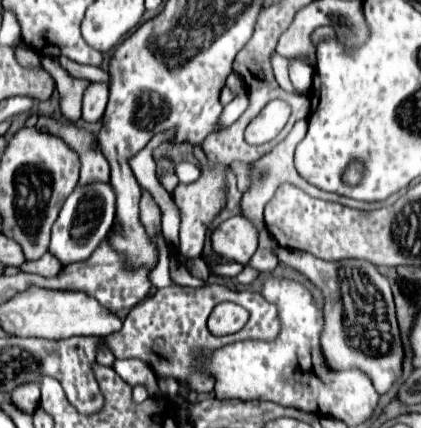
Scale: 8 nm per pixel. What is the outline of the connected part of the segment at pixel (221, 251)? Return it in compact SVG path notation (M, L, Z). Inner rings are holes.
M240 215L220 223L212 231L212 251L228 261L248 265L258 247L258 231Z

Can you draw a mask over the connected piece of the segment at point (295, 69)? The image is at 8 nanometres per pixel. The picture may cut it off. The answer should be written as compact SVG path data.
M292 57L288 61L288 73L290 73L290 81L294 83L296 89L308 89L310 83L312 83L314 69L308 63L304 63L302 59Z

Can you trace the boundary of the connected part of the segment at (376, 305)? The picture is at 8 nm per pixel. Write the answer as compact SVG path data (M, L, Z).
M278 249L278 261L304 273L324 297L324 329L322 329L322 353L330 363L330 369L344 371L358 367L370 375L378 393L386 393L396 377L402 373L402 343L396 323L396 311L392 295L380 289L390 289L388 279L376 265L364 259L340 259L322 261L306 251Z

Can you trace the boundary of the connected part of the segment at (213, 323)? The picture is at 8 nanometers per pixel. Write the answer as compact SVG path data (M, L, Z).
M220 303L208 318L208 327L214 335L226 335L236 333L246 325L250 319L250 313L234 303Z

